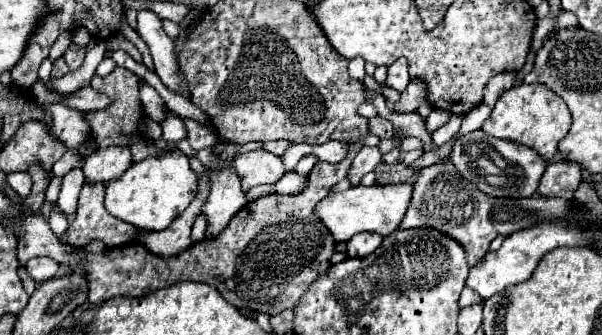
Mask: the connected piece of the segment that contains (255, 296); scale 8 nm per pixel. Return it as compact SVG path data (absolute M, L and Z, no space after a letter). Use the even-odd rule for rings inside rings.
M350 144L348 154L338 164L318 162L310 176L308 186L294 196L268 194L248 202L228 224L228 228L214 240L202 240L170 258L152 254L142 242L110 248L100 254L86 252L84 248L60 242L48 222L40 214L30 214L18 228L18 260L26 264L32 258L52 258L70 272L82 270L88 280L88 300L102 304L114 296L140 298L152 290L172 286L176 282L192 280L218 288L222 296L236 308L266 312L270 316L282 310L292 310L308 286L330 270L330 256L336 252L336 240L324 222L316 216L316 204L326 198L334 184L348 178L354 156L362 144Z

